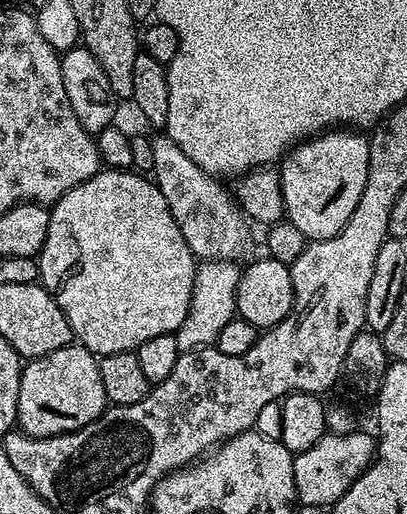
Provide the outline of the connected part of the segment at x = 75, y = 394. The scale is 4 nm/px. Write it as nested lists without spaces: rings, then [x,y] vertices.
[[[71,345],[64,349],[56,349],[56,353],[48,353],[39,359],[31,359],[23,366],[16,423],[25,435],[52,437],[75,431],[99,419],[107,406],[108,400],[104,393],[104,381],[100,381],[98,359],[84,346]]]

